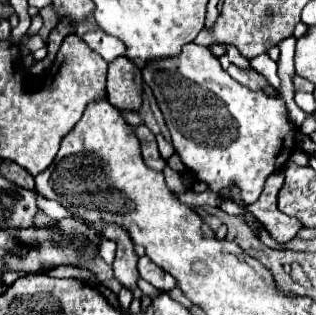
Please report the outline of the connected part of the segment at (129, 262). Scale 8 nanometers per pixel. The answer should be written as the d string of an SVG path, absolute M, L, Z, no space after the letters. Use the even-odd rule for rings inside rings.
M102 225L100 235L118 245L116 259L114 259L114 275L116 275L116 279L128 289L136 287L138 255L134 251L134 243L132 243L130 235L126 235L126 231L122 231L122 227L110 227L110 225Z

